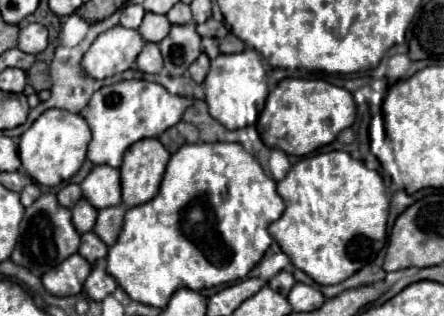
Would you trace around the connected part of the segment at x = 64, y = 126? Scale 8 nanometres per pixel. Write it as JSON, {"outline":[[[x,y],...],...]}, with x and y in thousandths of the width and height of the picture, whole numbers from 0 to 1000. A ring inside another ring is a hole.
{"outline":[[[104,348],[50,430],[45,430],[45,506],[50,532],[63,557],[108,595],[149,582],[194,506],[194,468],[203,456],[203,405],[180,361],[162,361],[149,348]]]}

